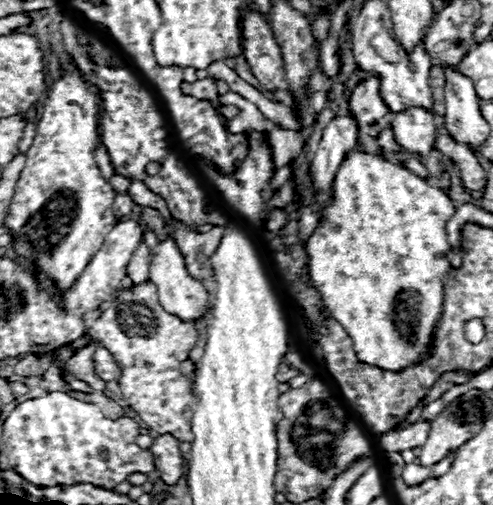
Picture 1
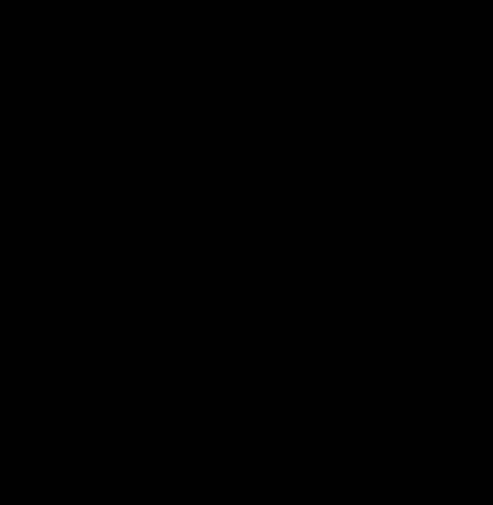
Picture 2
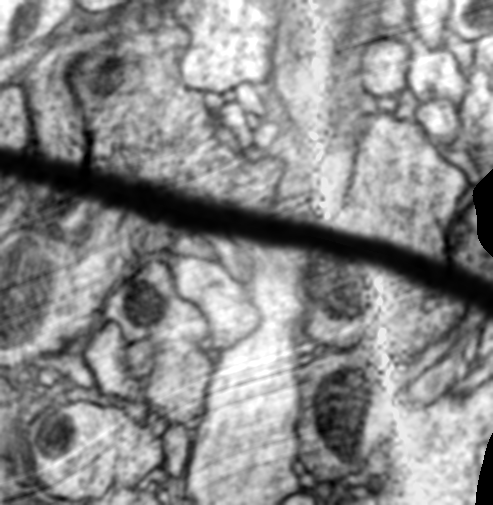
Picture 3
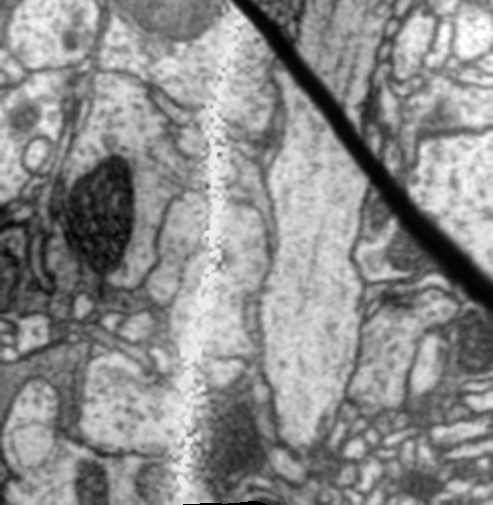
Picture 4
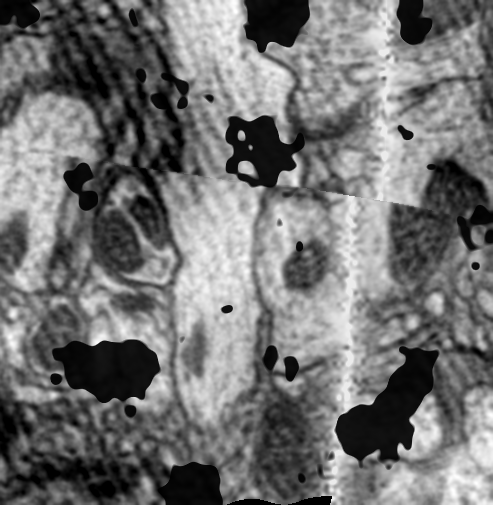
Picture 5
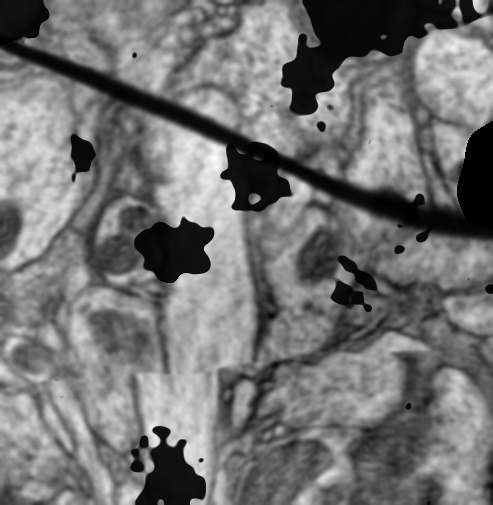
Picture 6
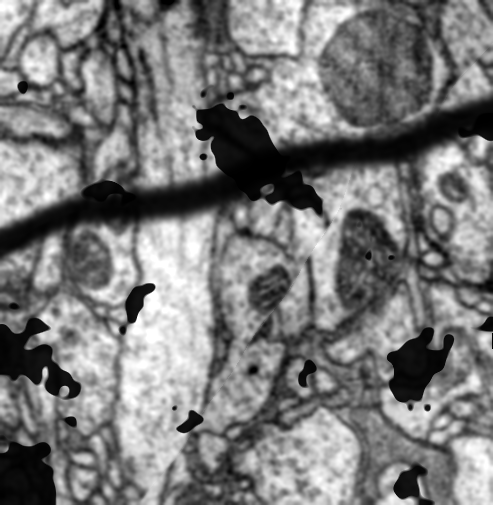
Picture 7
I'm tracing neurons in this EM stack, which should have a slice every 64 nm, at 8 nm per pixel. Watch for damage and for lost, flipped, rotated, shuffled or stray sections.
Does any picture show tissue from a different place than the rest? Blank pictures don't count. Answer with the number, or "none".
none

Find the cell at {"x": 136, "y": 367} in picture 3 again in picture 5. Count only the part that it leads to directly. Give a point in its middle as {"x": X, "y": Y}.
{"x": 390, "y": 333}

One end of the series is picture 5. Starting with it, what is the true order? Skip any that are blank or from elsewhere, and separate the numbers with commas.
5, 4, 7, 6, 1, 3

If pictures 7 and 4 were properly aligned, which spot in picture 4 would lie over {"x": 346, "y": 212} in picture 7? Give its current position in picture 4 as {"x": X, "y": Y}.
{"x": 131, "y": 159}

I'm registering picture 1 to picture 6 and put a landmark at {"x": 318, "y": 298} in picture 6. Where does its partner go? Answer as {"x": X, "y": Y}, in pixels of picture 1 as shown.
{"x": 137, "y": 354}

